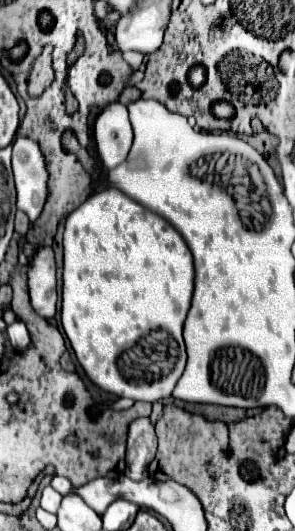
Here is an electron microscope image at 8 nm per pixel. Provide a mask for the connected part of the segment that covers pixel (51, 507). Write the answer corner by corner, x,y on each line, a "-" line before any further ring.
45,486
43,488
43,496
41,496
41,508
55,514
59,510
59,504
61,504
61,494
55,492
51,486

